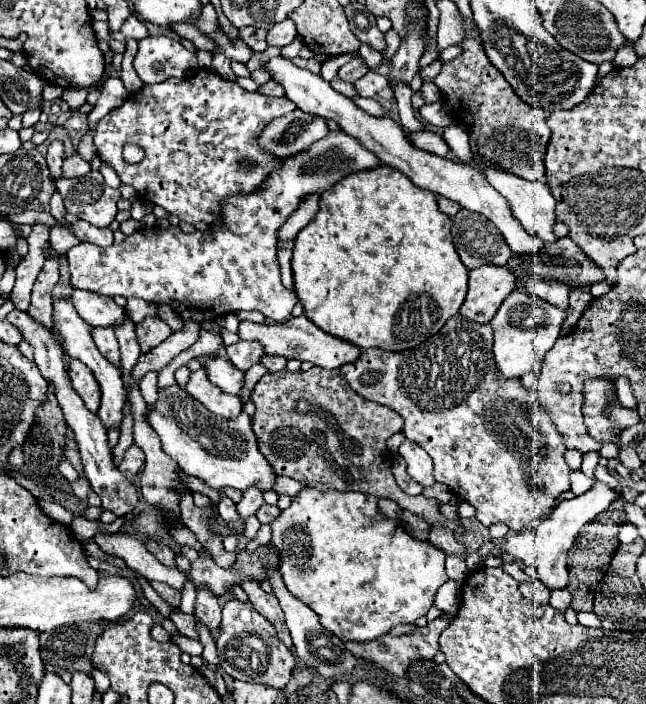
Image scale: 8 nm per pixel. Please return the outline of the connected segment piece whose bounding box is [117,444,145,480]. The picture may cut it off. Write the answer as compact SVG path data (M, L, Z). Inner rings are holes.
M133 444L129 450L125 450L125 456L123 456L123 460L121 460L121 464L117 468L119 468L119 472L123 476L127 476L129 480L133 480L137 476L139 468L143 468L143 458L145 458L143 450Z

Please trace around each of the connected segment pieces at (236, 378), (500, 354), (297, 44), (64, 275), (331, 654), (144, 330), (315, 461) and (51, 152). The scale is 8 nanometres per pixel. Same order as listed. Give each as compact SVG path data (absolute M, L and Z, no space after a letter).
M207 356L203 368L207 372L209 382L219 386L227 394L239 394L243 386L243 372L239 372L231 362L221 356Z
M513 290L503 304L499 306L497 314L491 318L491 326L495 332L495 344L493 354L499 370L507 378L523 378L537 360L545 358L545 354L555 344L561 324L565 320L567 312L551 306L545 300L539 300L527 292Z
M295 38L289 46L285 46L285 48L281 48L281 58L289 58L289 60L293 60L297 54L299 54L299 50L303 48L303 42L301 42L301 38Z
M66 255L57 256L59 260L59 271L60 271L60 279L52 291L52 298L58 299L62 297L71 297L74 289L71 287L69 278L69 264L67 262Z
M269 570L269 582L271 582L273 590L275 590L275 596L277 596L283 612L285 612L285 622L287 622L287 628L291 632L297 656L323 678L339 678L345 672L351 672L357 666L357 658L343 646L343 642L335 634L331 634L329 630L325 630L321 626L319 616L309 606L305 606L299 598L291 596L285 590L283 578L281 578L281 574L277 570Z
M147 316L143 322L135 324L135 332L137 332L137 340L143 352L149 352L151 348L159 346L165 338L169 338L173 334L171 326L165 324L159 316Z
M313 366L309 372L281 370L265 374L255 386L253 404L255 414L251 426L259 440L261 454L273 466L275 474L289 476L321 492L355 490L389 498L431 526L443 526L455 536L465 530L459 520L449 520L439 512L435 498L421 494L409 496L399 490L391 474L391 454L385 442L395 432L401 432L403 418L383 404L361 398L339 370Z
M51 142L47 150L47 168L51 178L61 178L61 164L63 164L63 142Z

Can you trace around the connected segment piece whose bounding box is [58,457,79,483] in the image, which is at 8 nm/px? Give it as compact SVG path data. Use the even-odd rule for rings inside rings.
M61 457L58 469L69 483L73 483L78 479L79 474L76 469L69 464L71 463L66 459L66 457Z

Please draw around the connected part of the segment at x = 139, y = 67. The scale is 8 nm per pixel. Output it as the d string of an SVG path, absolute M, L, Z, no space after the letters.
M155 36L139 40L139 50L133 66L145 84L165 82L167 78L185 78L187 74L199 70L197 54L193 50L187 50L173 38L169 38L167 44L167 40L163 42Z

